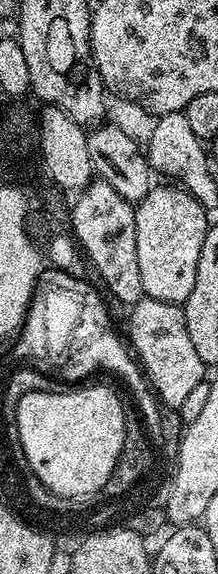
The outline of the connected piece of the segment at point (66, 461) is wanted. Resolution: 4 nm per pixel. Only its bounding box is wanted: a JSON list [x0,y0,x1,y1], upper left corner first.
[18,387,129,497]

